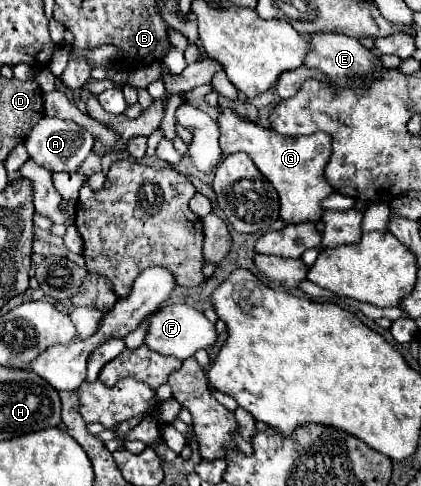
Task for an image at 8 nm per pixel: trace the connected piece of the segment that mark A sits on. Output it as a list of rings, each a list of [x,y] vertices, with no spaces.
[[[41,117],[39,123],[31,129],[31,133],[25,139],[29,157],[49,171],[77,171],[79,165],[85,161],[85,157],[91,153],[93,143],[95,139],[87,129],[79,127],[73,121],[63,121],[55,117]]]

